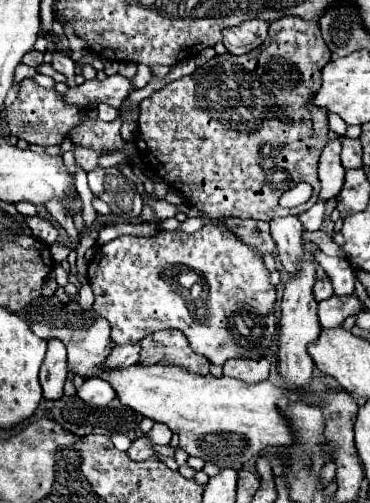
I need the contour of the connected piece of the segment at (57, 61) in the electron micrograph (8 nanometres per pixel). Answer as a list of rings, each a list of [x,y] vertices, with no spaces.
[[[52,46],[52,68],[56,72],[62,72],[68,78],[68,86],[74,86],[74,60],[70,56],[64,56],[56,46]]]

